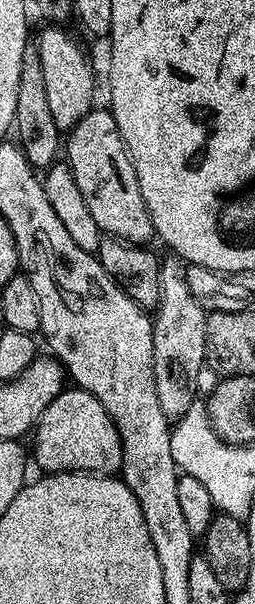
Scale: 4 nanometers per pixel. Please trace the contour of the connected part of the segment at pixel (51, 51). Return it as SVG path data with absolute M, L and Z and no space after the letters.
M46 25L38 35L36 46L44 69L44 90L48 97L48 109L52 112L52 118L56 120L59 132L69 133L76 124L90 111L95 110L94 103L94 67L86 56L86 51L65 31L62 25Z

